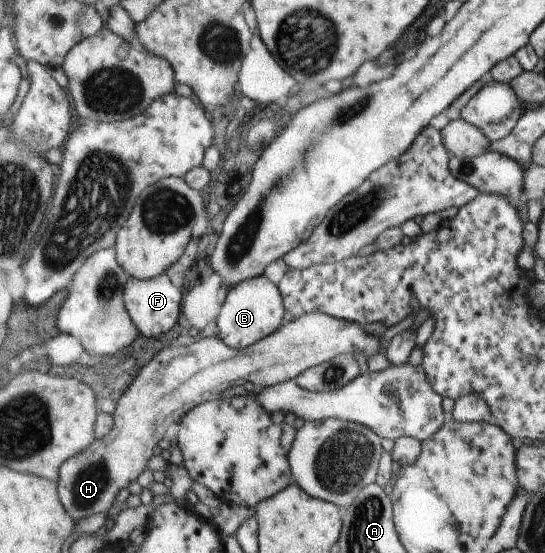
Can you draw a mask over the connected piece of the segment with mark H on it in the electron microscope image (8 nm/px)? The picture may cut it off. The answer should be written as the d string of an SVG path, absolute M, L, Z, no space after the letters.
M315 312L295 318L284 324L268 338L245 349L235 349L227 345L218 335L203 338L188 346L172 345L159 352L150 364L147 364L131 383L130 388L120 397L114 412L115 425L110 434L96 439L84 452L73 456L59 470L59 495L64 508L75 518L76 522L90 516L108 512L118 498L122 488L128 488L140 478L146 470L150 458L156 452L156 446L162 438L170 438L178 424L193 408L214 400L228 388L252 383L255 388L278 385L295 379L309 368L334 359L338 355L354 355L364 352L366 358L378 354L382 348L382 338L368 334L364 326L335 316Z

